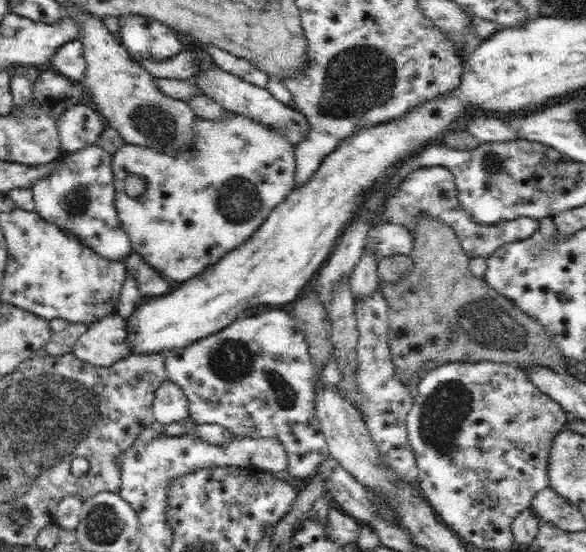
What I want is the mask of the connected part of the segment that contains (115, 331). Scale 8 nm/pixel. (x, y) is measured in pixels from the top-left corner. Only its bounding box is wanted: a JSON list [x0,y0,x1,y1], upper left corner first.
[72,312,133,367]

